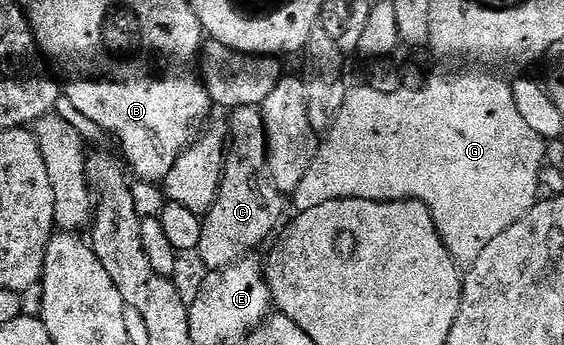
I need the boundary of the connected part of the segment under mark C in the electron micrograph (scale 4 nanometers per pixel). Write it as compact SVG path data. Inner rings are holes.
M240 106L232 111L230 122L227 122L227 149L225 152L225 169L221 175L221 187L217 198L208 214L204 215L202 239L195 253L203 260L209 272L226 270L239 260L250 257L256 246L261 246L273 234L273 229L281 222L281 195L273 186L267 173L267 155L265 152L265 125L260 109L255 106Z

